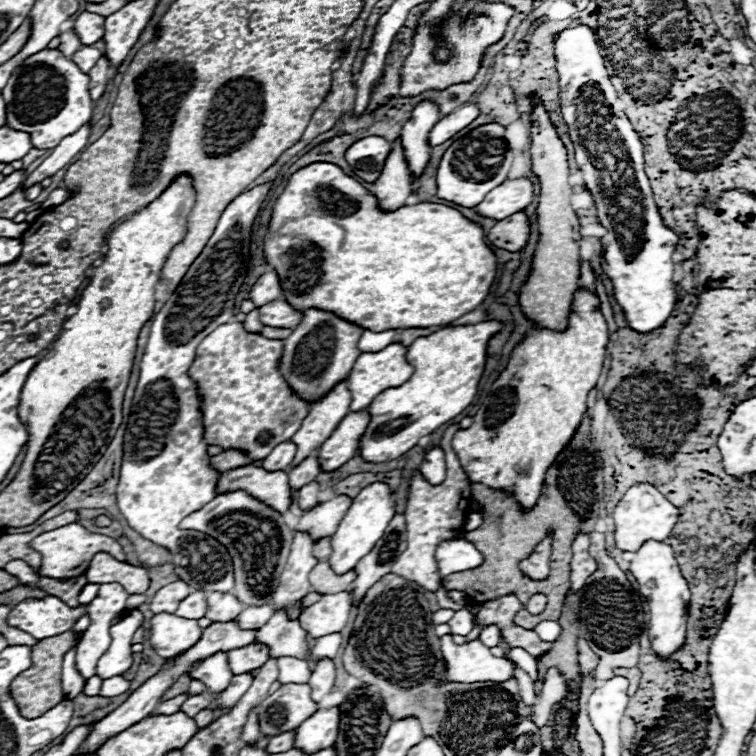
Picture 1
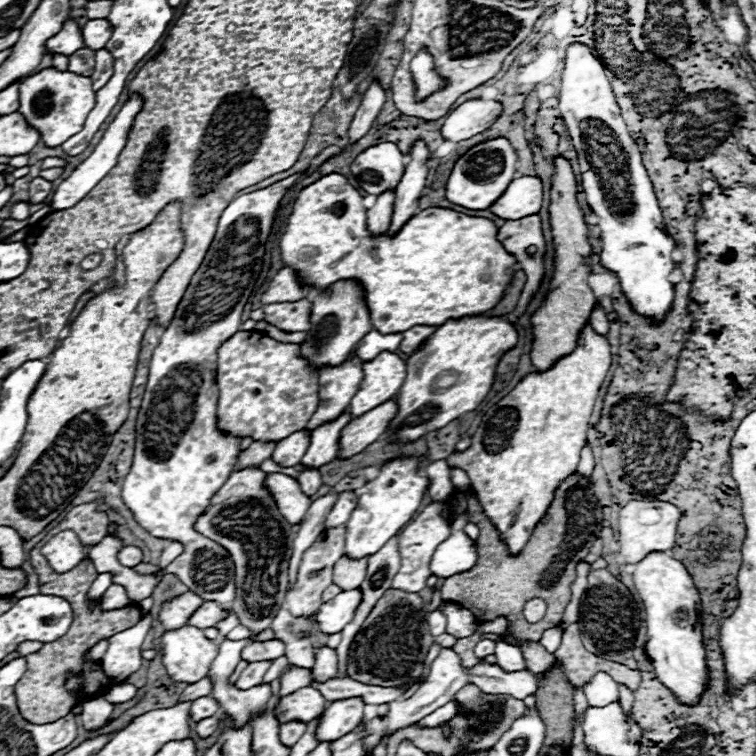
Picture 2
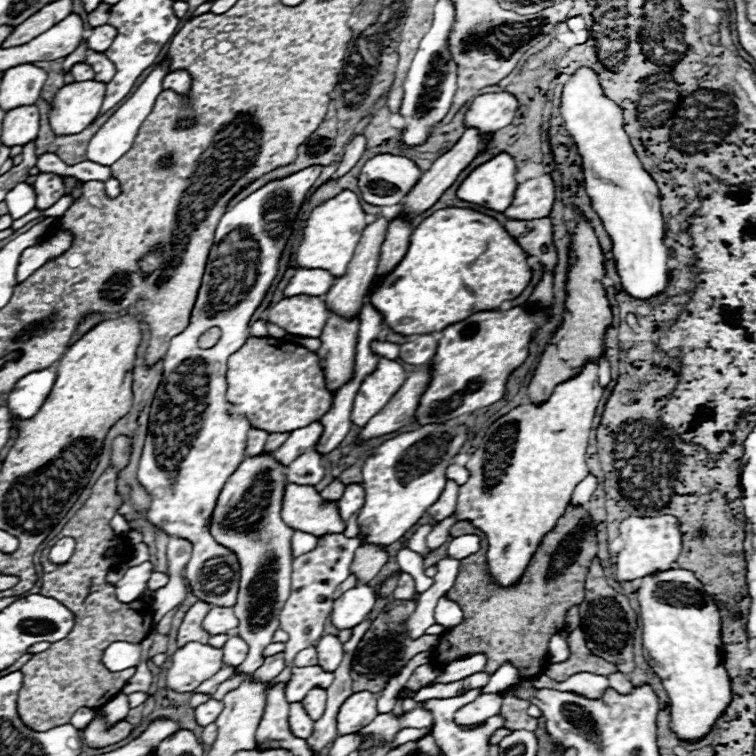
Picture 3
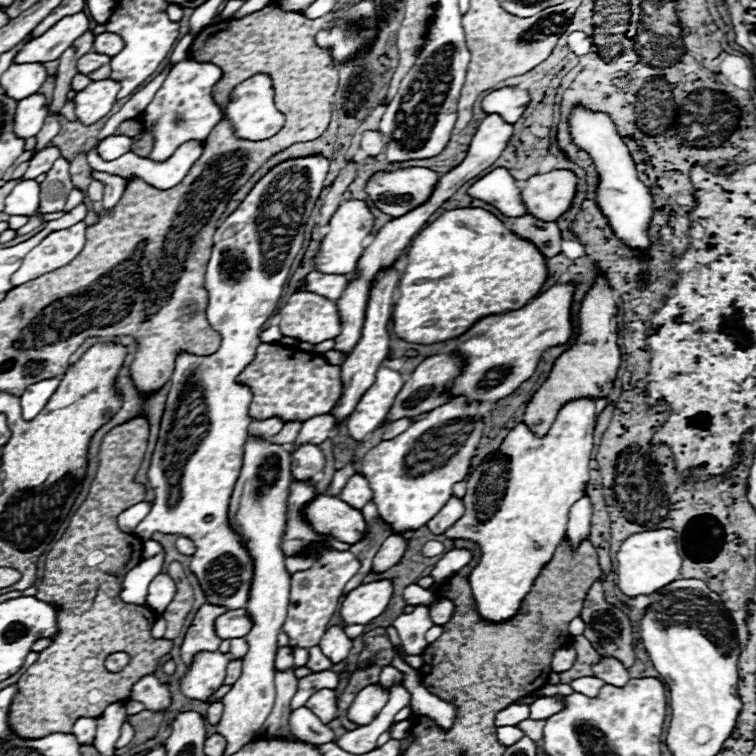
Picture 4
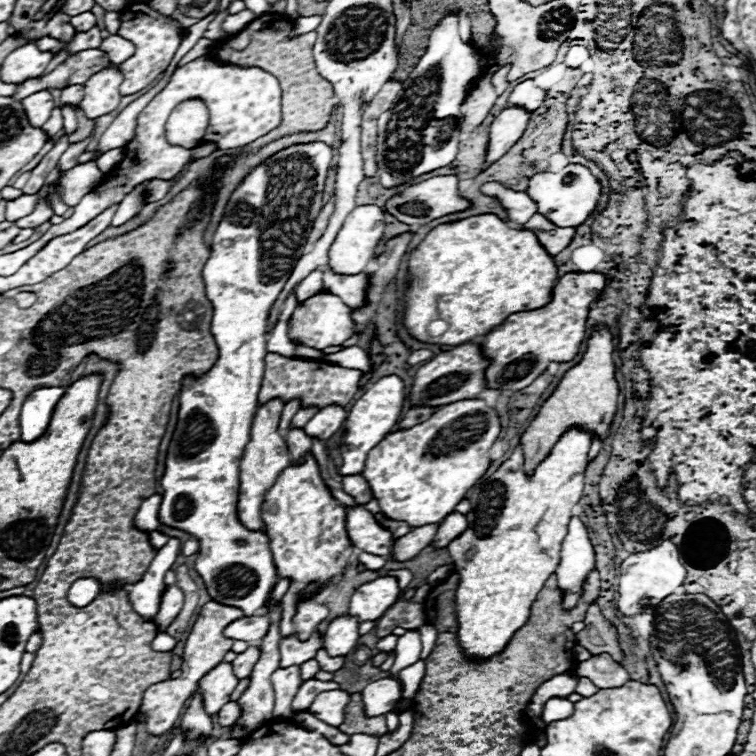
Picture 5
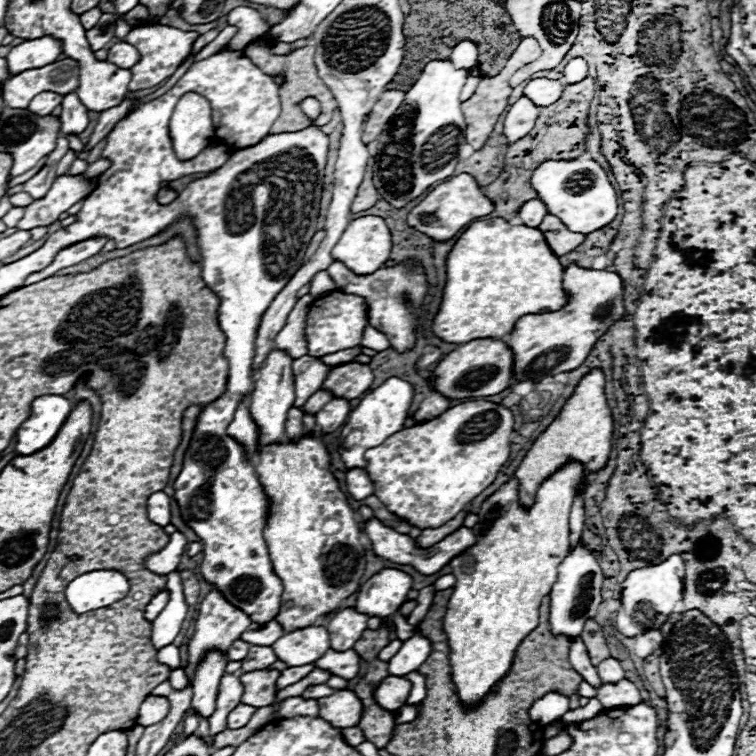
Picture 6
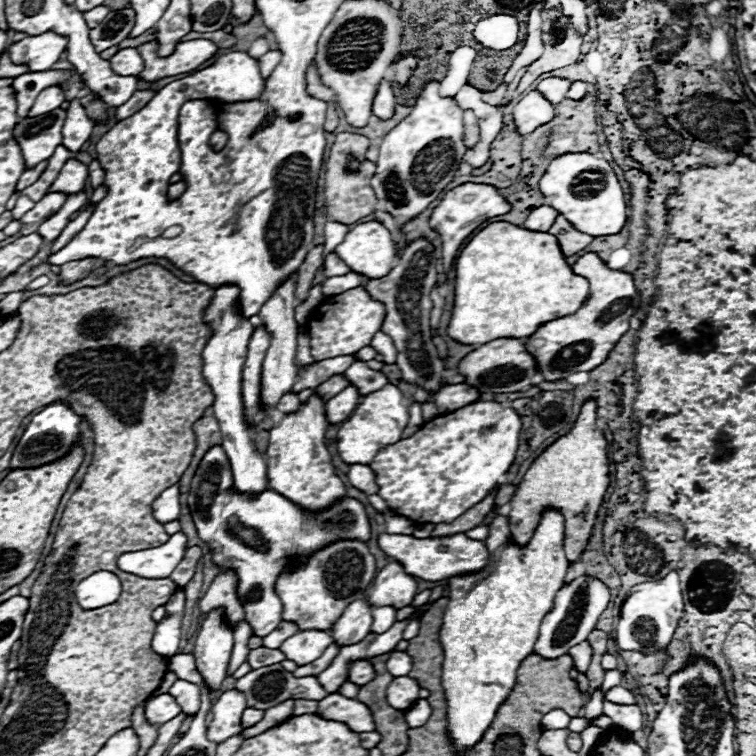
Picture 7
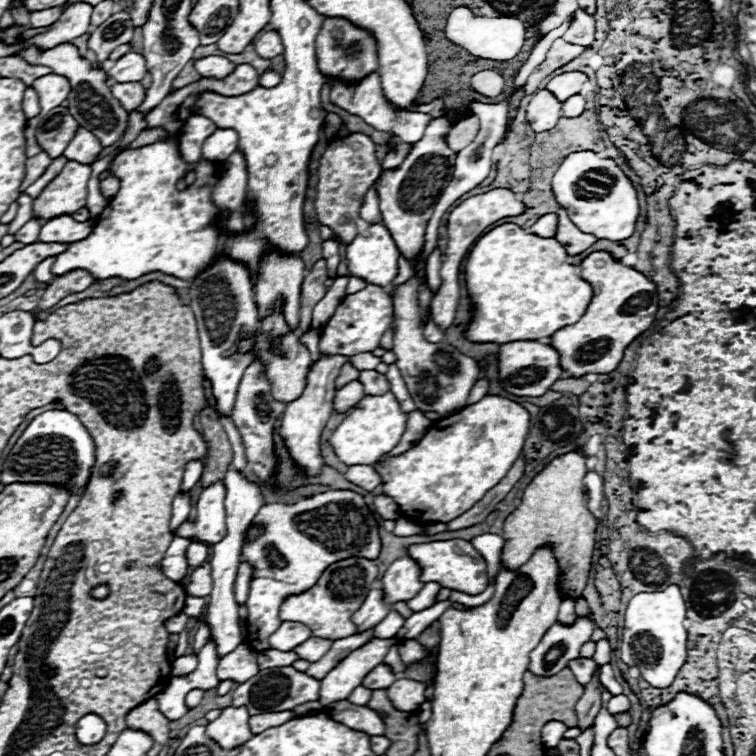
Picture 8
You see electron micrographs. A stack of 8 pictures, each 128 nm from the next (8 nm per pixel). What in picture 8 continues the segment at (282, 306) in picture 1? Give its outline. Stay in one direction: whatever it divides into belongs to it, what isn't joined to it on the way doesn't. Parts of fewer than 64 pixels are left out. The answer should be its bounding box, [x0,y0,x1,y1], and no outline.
[320,284,394,356]

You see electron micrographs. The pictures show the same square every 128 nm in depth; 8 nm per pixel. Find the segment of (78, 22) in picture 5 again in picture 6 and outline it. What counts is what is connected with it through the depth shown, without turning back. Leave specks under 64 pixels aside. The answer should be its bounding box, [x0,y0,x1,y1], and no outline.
[80,8,102,30]

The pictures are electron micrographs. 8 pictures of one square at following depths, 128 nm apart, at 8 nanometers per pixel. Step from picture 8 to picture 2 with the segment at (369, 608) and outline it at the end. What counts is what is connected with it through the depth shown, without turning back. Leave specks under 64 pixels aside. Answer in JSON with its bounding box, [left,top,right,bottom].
[312,646,338,682]

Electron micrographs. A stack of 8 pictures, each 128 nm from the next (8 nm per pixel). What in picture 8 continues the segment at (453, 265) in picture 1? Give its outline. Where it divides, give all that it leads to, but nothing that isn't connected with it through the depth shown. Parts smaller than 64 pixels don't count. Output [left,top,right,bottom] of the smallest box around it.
[346,224,594,344]

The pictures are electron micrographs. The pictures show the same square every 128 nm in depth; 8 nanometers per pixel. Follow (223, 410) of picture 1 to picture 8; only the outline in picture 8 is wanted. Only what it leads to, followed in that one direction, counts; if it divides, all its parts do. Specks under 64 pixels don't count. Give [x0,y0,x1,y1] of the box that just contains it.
[358,370,390,396]

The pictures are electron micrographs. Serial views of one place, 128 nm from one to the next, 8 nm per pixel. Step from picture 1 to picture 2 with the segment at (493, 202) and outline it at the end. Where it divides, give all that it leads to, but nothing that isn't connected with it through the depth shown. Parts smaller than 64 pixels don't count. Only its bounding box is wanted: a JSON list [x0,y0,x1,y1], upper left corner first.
[490,176,544,220]

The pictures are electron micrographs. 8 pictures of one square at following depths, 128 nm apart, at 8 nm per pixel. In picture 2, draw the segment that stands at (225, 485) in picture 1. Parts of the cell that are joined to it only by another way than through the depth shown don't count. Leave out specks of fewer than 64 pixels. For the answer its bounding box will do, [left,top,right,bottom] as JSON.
[266,474,312,524]

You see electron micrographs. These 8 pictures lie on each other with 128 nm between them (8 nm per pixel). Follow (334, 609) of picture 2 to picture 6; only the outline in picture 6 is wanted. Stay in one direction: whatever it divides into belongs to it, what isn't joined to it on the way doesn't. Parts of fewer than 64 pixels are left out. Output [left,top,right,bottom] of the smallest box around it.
[356,568,412,616]

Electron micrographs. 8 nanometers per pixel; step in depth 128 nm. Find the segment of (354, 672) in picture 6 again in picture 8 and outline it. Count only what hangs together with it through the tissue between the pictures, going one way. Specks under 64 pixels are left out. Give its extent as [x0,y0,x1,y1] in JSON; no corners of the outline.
[362,664,398,690]

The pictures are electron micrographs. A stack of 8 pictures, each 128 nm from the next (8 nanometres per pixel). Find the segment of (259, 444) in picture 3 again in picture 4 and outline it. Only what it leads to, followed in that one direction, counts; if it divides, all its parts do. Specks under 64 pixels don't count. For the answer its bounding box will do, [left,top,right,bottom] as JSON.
[250,418,284,438]

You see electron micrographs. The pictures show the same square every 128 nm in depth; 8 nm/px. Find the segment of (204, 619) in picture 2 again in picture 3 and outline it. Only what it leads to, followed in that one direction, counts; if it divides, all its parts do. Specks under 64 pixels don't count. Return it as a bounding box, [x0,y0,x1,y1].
[202,606,238,636]

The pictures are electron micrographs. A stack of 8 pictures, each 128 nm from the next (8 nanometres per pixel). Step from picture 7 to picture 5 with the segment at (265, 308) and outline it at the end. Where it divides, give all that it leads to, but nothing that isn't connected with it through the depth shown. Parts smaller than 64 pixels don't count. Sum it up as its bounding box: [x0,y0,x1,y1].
[238,398,290,530]

